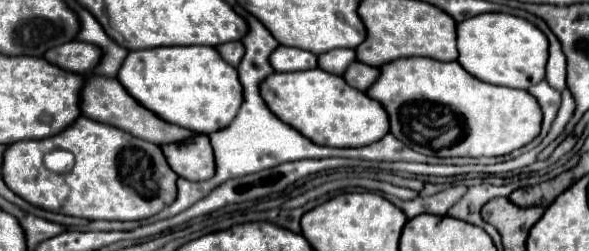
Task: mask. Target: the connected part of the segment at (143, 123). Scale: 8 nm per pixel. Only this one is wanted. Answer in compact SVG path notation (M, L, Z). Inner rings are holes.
M86 75L86 87L82 87L82 115L88 119L94 119L94 121L100 121L100 123L114 125L122 131L128 131L134 137L146 139L156 145L182 141L188 135L192 135L188 129L170 125L170 123L162 121L158 115L144 109L140 103L136 103L136 99L132 99L126 93L126 89L118 83L118 79L110 79L110 77L102 77L102 75Z

